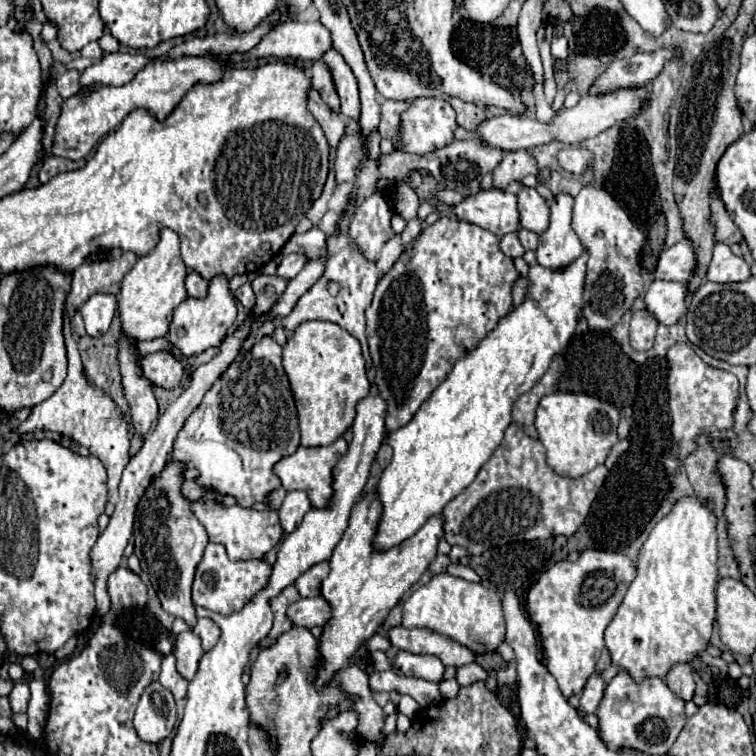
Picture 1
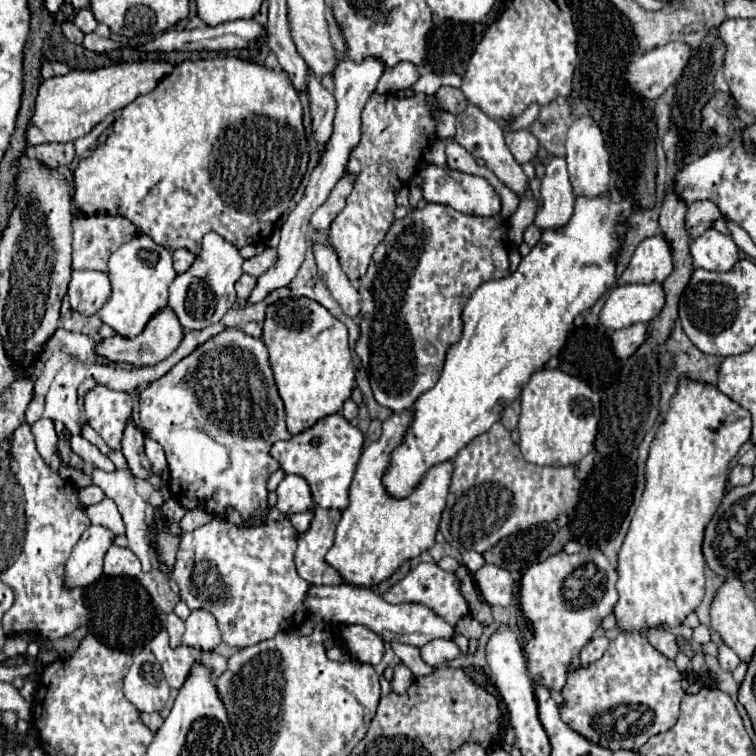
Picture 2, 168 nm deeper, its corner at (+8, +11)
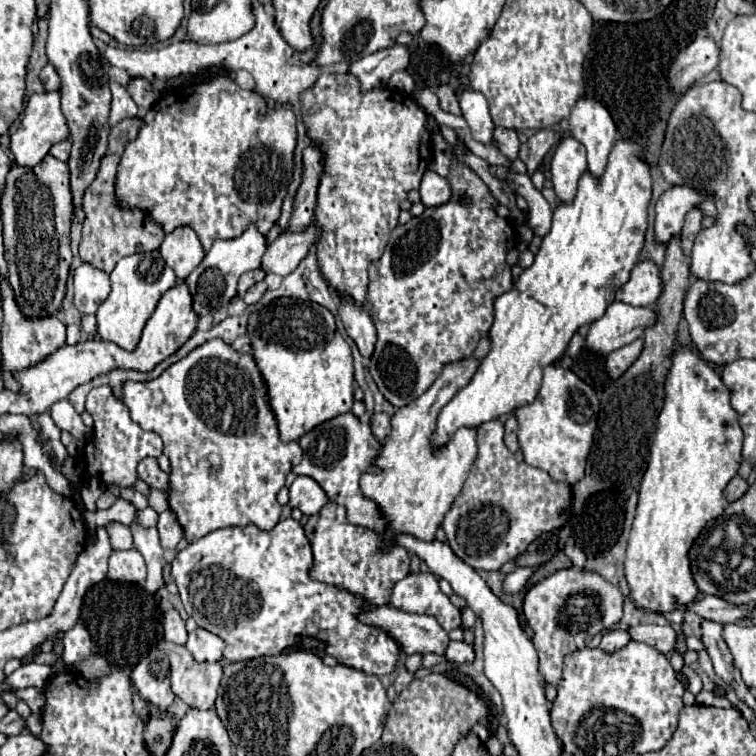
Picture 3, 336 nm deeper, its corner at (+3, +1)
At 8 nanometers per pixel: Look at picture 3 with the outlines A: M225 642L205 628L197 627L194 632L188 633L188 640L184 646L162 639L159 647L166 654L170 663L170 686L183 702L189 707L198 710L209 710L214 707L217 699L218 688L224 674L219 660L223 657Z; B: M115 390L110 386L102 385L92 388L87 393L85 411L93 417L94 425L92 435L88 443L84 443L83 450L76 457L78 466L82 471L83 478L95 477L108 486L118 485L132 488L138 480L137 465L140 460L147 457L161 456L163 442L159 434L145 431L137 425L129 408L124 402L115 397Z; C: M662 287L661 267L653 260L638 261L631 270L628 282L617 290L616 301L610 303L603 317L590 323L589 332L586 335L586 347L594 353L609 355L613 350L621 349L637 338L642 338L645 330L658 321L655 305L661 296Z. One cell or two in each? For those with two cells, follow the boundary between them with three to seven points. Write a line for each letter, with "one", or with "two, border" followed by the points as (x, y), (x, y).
A: two, border (185, 645), (186, 649), (198, 661), (218, 662)
B: one
C: two, border (616, 301), (620, 300), (636, 306), (649, 305), (654, 307)

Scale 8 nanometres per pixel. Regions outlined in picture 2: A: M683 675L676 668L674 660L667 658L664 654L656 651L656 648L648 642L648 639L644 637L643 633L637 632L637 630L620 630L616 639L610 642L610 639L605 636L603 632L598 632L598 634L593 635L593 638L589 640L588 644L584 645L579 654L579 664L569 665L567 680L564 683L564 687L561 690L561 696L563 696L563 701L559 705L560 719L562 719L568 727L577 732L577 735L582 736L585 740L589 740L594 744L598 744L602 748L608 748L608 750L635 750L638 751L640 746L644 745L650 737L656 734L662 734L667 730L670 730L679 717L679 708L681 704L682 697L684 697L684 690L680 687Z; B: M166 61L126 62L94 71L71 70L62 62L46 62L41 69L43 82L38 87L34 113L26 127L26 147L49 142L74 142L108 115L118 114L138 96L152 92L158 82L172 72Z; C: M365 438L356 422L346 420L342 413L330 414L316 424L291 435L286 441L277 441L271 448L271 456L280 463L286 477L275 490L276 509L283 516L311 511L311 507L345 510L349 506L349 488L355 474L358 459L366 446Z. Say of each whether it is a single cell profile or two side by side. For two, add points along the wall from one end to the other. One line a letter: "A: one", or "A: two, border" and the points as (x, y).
A: two, border (611, 642), (597, 659), (586, 664), (579, 664)
B: two, border (70, 71), (56, 75), (43, 79)
C: two, border (287, 475), (300, 475), (305, 480), (315, 504)

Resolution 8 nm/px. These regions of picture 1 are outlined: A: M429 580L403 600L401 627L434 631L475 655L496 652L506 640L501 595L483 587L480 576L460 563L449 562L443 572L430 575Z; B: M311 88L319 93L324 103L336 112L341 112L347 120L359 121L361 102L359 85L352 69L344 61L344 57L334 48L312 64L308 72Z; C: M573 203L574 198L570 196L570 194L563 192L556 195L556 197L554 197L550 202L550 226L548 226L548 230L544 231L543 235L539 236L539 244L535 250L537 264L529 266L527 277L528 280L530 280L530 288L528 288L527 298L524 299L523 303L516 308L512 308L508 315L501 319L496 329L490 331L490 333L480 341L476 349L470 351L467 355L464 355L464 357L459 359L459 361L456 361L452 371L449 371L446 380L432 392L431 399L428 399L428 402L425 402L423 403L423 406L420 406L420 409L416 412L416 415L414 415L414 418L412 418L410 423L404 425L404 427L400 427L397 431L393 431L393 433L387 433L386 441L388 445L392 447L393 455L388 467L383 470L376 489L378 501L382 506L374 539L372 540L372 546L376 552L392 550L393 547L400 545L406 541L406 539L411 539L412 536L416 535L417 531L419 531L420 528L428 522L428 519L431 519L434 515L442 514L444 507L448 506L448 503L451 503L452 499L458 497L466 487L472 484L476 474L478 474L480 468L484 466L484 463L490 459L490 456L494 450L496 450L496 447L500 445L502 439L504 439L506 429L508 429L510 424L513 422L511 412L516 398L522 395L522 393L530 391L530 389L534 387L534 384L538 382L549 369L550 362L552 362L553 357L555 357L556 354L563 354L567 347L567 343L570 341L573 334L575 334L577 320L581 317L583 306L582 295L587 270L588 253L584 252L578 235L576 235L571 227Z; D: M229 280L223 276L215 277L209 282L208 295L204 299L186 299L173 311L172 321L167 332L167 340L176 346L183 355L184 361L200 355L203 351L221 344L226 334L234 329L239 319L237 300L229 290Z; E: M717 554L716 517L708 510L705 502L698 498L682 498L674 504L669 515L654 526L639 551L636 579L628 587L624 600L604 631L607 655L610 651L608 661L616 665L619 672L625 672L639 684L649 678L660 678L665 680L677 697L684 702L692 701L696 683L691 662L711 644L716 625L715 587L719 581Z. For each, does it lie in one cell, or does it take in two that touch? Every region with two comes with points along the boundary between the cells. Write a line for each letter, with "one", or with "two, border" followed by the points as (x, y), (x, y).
A: two, border (443, 571), (466, 580), (480, 582)
B: two, border (324, 58), (334, 80), (339, 111)
C: two, border (583, 251), (574, 262), (568, 264), (563, 269), (551, 270), (537, 264)
D: one
E: two, border (690, 664), (687, 662), (677, 663), (667, 673), (665, 679)

